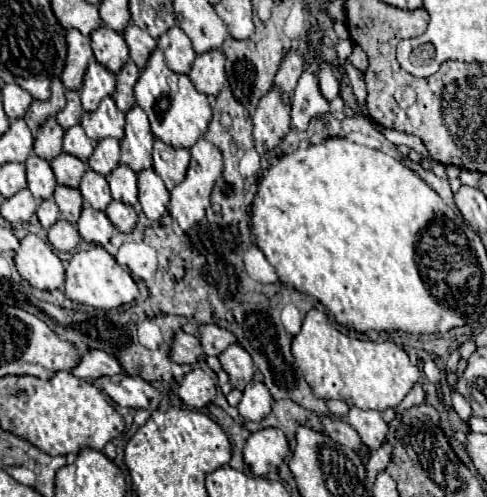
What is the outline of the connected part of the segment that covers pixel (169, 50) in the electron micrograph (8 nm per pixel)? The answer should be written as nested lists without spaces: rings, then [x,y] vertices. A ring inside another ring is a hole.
[[[181,28],[167,30],[159,40],[159,50],[163,50],[167,58],[167,66],[177,74],[187,74],[195,60],[195,50],[191,48],[191,40]]]

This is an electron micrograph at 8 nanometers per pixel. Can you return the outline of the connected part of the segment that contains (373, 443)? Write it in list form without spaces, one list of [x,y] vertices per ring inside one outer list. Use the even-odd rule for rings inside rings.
[[[351,406],[345,422],[351,424],[357,430],[363,444],[369,446],[371,450],[377,450],[385,442],[387,424],[381,418],[381,412],[377,412],[377,410],[361,410],[361,408]]]

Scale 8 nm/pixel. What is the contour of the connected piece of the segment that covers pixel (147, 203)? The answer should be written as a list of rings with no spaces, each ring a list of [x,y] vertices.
[[[143,170],[137,174],[139,182],[139,202],[143,206],[143,212],[149,220],[159,220],[169,202],[169,190],[165,188],[163,180],[155,174],[155,170]]]

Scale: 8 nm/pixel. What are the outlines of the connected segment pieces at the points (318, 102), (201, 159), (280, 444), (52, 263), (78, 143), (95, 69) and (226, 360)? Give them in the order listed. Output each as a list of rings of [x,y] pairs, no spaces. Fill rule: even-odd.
[[[305,70],[295,88],[295,96],[291,98],[291,126],[305,130],[311,118],[325,112],[329,112],[329,102],[319,92],[317,76],[315,72]]]
[[[201,138],[193,148],[191,148],[191,164],[187,170],[185,180],[175,186],[171,190],[171,202],[169,202],[169,214],[173,216],[173,220],[179,224],[181,230],[189,230],[195,222],[199,222],[205,216],[205,210],[209,206],[209,198],[211,198],[211,190],[215,186],[215,182],[221,178],[223,172],[223,160],[221,160],[221,152],[205,138]]]
[[[265,428],[253,432],[247,438],[247,446],[243,450],[245,464],[255,476],[277,472],[287,454],[289,454],[289,442],[279,428]]]
[[[37,236],[21,240],[15,256],[17,272],[37,290],[57,290],[65,282],[65,266],[53,248]]]
[[[77,124],[77,126],[73,126],[73,128],[69,128],[69,130],[65,132],[63,152],[71,154],[71,156],[77,156],[79,160],[87,162],[89,156],[91,156],[91,152],[95,150],[95,144],[97,144],[97,142],[91,140],[91,138],[83,132],[83,128]]]
[[[91,62],[85,72],[83,88],[79,92],[83,110],[93,112],[99,106],[99,100],[103,100],[103,96],[113,96],[113,92],[115,92],[115,74],[111,74],[99,62]]]
[[[239,344],[229,346],[229,348],[219,356],[219,360],[221,360],[221,364],[223,364],[223,370],[229,374],[231,384],[233,384],[237,390],[243,390],[243,388],[255,378],[253,360],[251,360],[251,356],[249,356]]]

